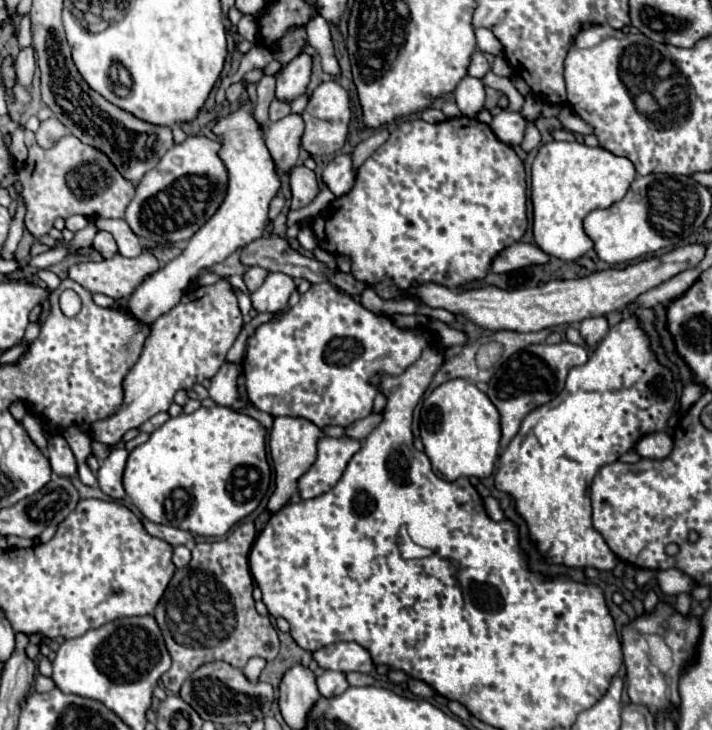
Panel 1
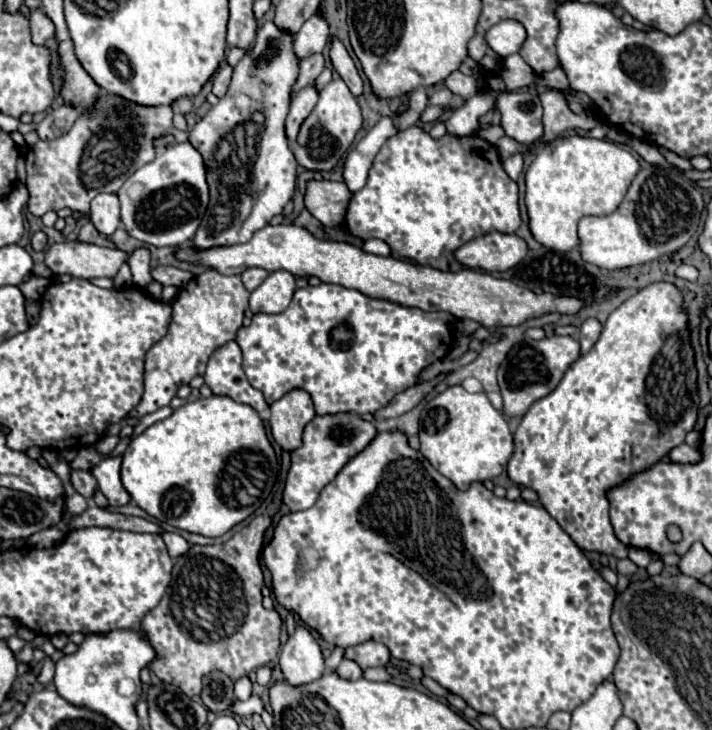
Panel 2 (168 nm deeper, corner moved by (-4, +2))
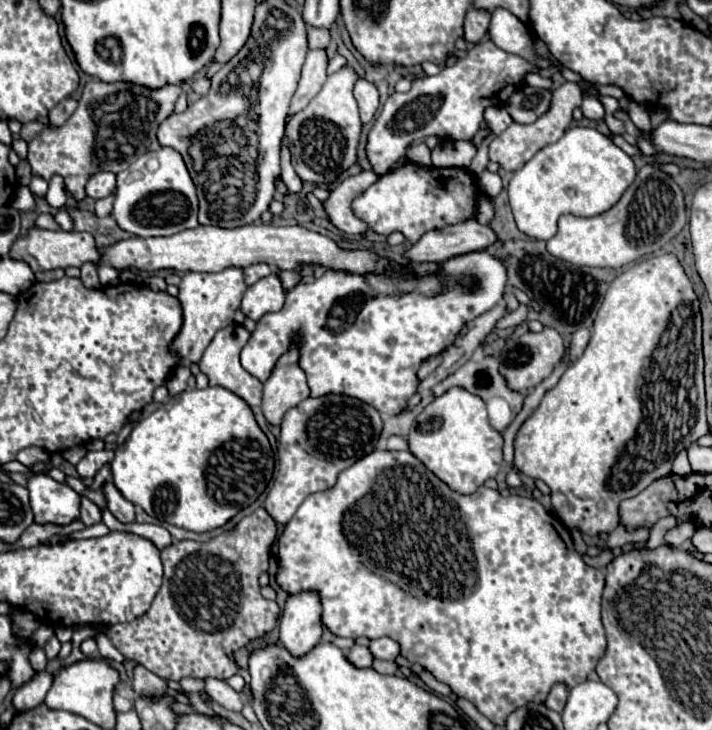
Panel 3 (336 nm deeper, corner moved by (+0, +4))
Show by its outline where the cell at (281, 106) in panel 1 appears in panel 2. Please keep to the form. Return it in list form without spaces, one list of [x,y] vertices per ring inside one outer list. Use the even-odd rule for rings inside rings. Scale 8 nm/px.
[[[318,53],[318,55],[310,55],[308,59],[302,59],[300,61],[300,73],[298,73],[298,79],[292,87],[292,97],[298,95],[300,89],[304,87],[310,87],[314,83],[314,79],[322,73],[324,69],[324,57]]]

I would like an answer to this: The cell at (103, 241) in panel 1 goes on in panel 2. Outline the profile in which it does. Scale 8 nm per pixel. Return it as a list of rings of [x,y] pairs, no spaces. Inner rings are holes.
[[[98,195],[90,207],[90,221],[98,233],[110,237],[120,227],[120,205],[116,195]]]

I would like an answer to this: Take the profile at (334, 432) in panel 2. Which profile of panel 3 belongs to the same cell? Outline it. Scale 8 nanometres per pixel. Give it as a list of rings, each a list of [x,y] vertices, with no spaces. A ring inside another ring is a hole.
[[[328,393],[322,397],[308,397],[288,409],[280,425],[278,477],[264,503],[268,515],[276,523],[286,525],[308,495],[330,489],[340,471],[370,455],[378,445],[380,433],[380,413],[356,397]]]

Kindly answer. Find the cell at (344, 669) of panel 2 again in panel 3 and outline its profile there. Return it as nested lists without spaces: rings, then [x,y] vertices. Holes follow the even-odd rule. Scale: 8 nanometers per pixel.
[[[354,645],[350,651],[348,651],[348,659],[356,665],[356,667],[370,667],[374,657],[370,653],[370,647],[366,645]]]

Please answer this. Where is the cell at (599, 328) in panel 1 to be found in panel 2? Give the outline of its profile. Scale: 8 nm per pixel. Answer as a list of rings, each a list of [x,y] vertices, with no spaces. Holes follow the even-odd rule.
[[[586,319],[580,327],[580,335],[578,335],[578,341],[582,345],[582,353],[586,355],[592,345],[596,343],[596,339],[600,337],[600,331],[602,331],[602,323],[598,319]]]

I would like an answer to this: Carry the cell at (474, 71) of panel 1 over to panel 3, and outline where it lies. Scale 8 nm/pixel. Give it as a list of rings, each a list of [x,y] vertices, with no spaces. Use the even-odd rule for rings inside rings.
[[[470,7],[464,21],[464,39],[470,43],[478,43],[486,35],[488,27],[490,27],[490,13],[484,9]]]

